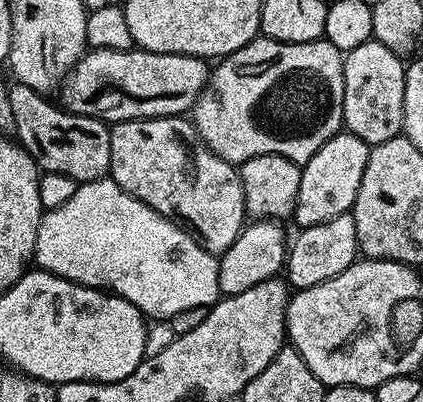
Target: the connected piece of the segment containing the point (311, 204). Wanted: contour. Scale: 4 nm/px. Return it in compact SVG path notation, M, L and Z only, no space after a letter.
M344 130L336 133L334 138L328 139L315 152L314 157L303 165L298 186L298 198L292 215L292 220L297 223L296 226L299 229L322 225L324 222L332 220L332 218L347 215L351 211L354 198L357 197L358 186L361 184L362 173L366 168L369 147L356 135L351 135L347 130Z

